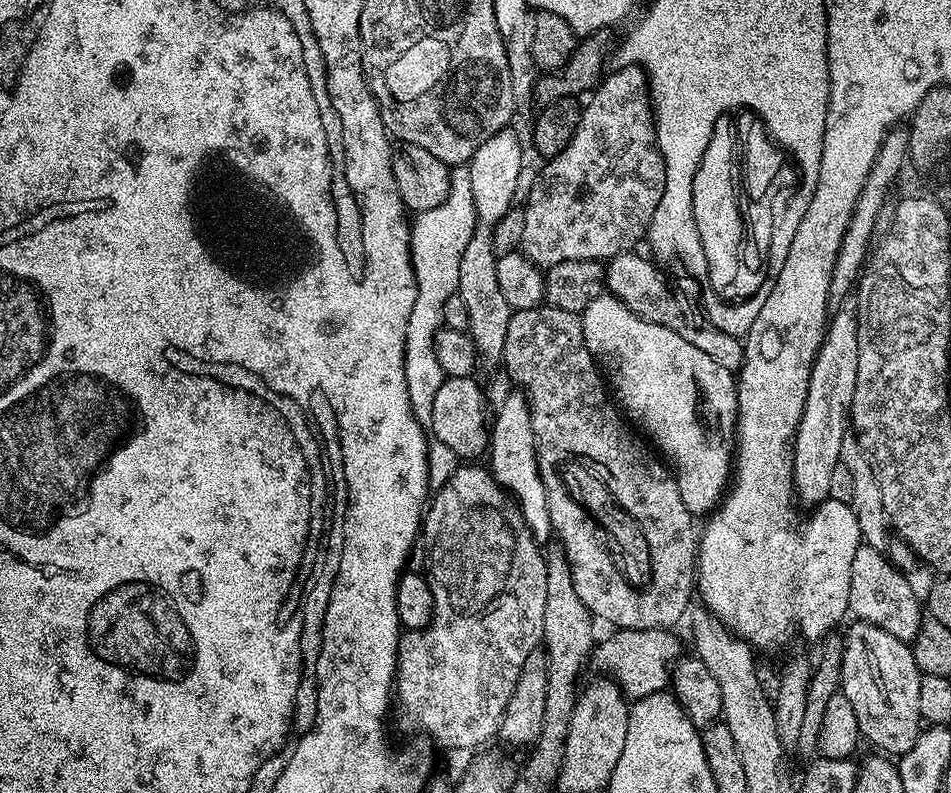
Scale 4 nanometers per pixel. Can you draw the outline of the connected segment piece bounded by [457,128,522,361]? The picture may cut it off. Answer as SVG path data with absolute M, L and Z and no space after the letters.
M504 129L492 135L475 151L468 163L471 194L474 197L477 225L470 242L463 250L459 262L459 286L457 295L466 305L470 317L468 335L471 336L477 353L488 360L499 361L506 346L506 326L513 309L503 298L498 287L498 257L493 250L492 227L498 223L515 203L514 196L522 174L522 146L511 129Z

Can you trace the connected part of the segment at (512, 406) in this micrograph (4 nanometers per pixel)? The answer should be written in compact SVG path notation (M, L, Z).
M513 390L508 397L502 401L495 409L494 415L490 420L490 447L486 453L487 463L490 465L492 477L499 482L501 488L515 500L520 508L520 513L526 518L526 522L530 526L532 536L537 542L544 542L547 536L551 537L554 532L554 516L550 511L548 503L548 488L544 480L540 477L540 464L536 461L536 448L538 449L538 441L534 434L534 426L532 425L532 415L528 409L528 397L519 390Z

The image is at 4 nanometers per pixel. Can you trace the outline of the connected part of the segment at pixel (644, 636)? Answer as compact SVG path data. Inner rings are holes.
M620 628L609 640L601 639L592 649L591 667L615 680L629 701L635 702L655 692L663 692L669 687L670 673L682 656L676 634L667 628Z

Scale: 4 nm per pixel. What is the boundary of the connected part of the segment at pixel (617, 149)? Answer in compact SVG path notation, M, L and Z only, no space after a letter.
M622 66L618 72L609 71L596 85L594 91L587 97L586 103L580 109L580 121L578 130L574 130L574 138L558 155L551 157L548 164L536 176L532 189L528 192L528 201L522 204L526 227L522 230L522 242L519 251L523 252L533 264L541 269L553 268L558 262L570 262L571 260L599 260L608 262L613 256L623 252L633 251L639 240L643 241L648 234L648 227L654 218L654 210L658 210L660 196L664 192L666 174L664 173L664 159L660 148L656 145L656 121L652 114L652 101L650 99L650 85L645 69L639 66Z

